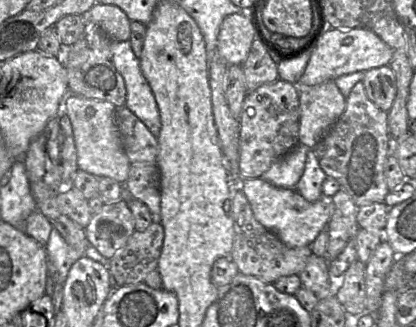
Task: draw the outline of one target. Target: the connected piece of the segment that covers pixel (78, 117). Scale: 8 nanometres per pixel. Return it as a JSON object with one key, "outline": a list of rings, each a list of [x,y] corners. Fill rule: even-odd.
{"outline":[[[68,94],[63,102],[62,114],[67,114],[72,124],[79,169],[96,177],[109,177],[125,184],[131,162],[124,151],[114,121],[116,108],[108,101]]]}

